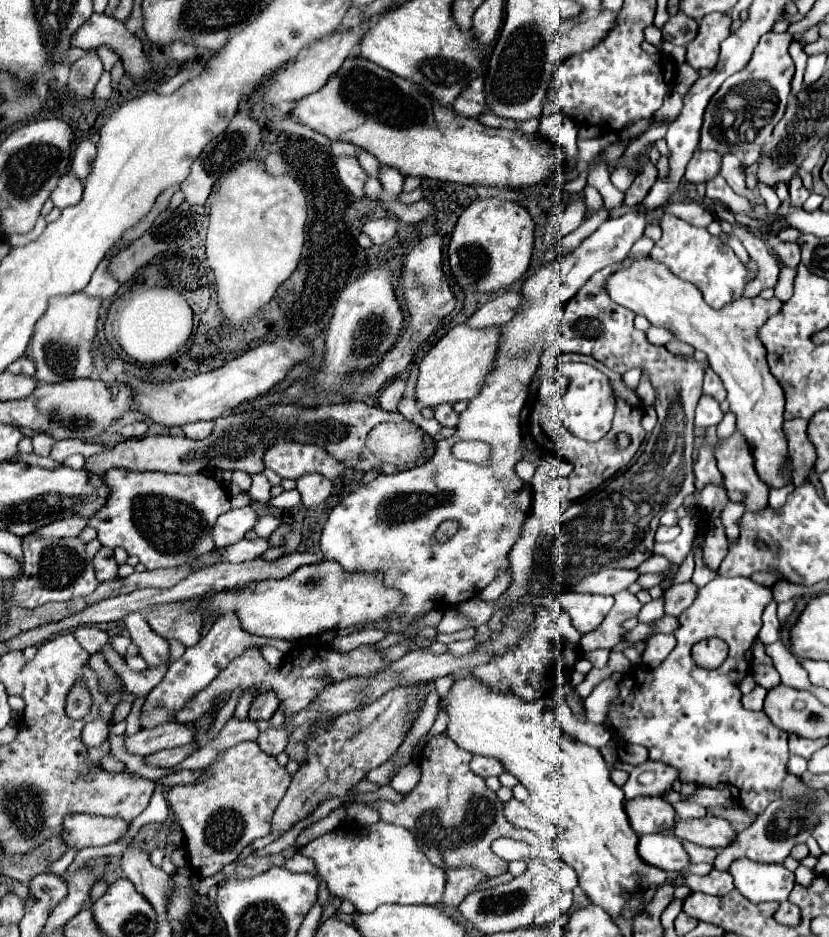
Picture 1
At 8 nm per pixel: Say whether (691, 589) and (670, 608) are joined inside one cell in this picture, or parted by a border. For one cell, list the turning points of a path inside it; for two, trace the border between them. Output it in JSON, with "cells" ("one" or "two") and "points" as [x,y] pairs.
{"cells":"one","points":[[670,602]]}

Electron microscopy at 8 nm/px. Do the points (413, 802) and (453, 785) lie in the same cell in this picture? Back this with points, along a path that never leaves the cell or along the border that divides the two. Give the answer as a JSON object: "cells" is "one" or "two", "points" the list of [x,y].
{"cells":"one","points":[[450,805]]}

